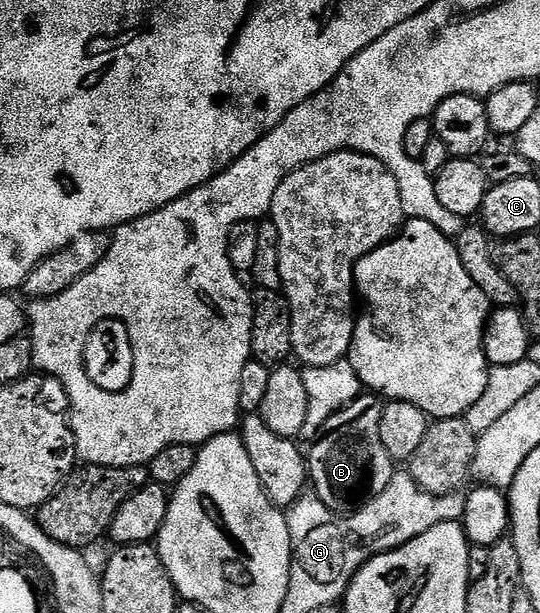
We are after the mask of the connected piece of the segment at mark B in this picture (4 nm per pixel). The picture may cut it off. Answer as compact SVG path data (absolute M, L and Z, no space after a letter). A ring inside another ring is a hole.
M360 394L352 404L330 417L315 436L313 444L317 444L308 448L312 490L334 516L354 515L375 501L375 497L387 489L395 473L393 459L387 449L383 449L383 437L379 437L379 421L384 408L385 403L376 394Z

